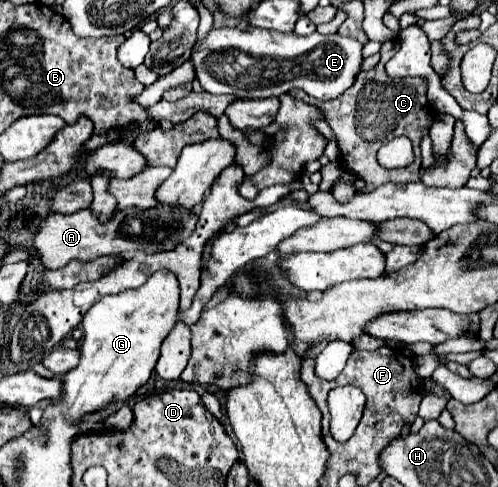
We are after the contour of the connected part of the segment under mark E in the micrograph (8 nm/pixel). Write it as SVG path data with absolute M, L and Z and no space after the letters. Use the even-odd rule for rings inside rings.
M212 28L204 40L196 40L190 56L196 78L210 94L236 94L238 98L270 98L282 96L292 88L302 88L318 100L332 100L352 86L360 62L362 44L340 34L324 36L314 32L310 36L282 34L272 30L240 30L240 28ZM212 52L222 56L210 58Z

